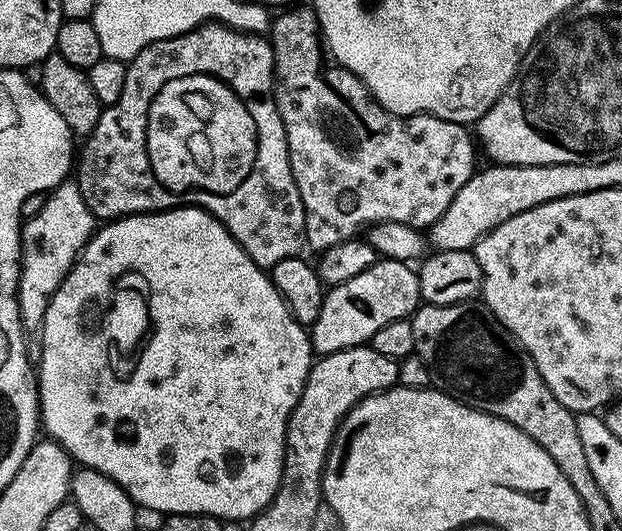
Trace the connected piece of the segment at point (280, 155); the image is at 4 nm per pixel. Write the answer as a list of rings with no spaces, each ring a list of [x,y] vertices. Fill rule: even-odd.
[[[210,21],[207,25],[199,25],[197,29],[186,31],[177,37],[170,39],[162,39],[155,41],[146,46],[142,51],[138,51],[138,55],[127,62],[128,74],[126,75],[126,87],[122,87],[122,99],[118,99],[118,103],[107,106],[101,112],[98,123],[94,127],[94,131],[87,134],[84,145],[84,150],[79,150],[78,164],[74,169],[74,183],[82,191],[82,199],[86,199],[86,207],[90,207],[90,211],[98,219],[115,219],[118,217],[128,217],[131,213],[160,213],[164,209],[178,209],[185,205],[195,205],[204,209],[208,213],[216,216],[221,223],[226,227],[226,231],[230,231],[230,235],[242,247],[242,251],[246,251],[246,255],[250,255],[250,259],[254,259],[254,263],[260,266],[261,269],[268,271],[272,266],[282,263],[282,259],[287,257],[297,256],[305,248],[304,240],[304,204],[302,203],[302,195],[298,195],[298,183],[294,183],[294,175],[290,167],[290,155],[288,154],[288,140],[286,139],[286,131],[282,123],[282,115],[276,106],[276,64],[274,63],[274,55],[272,54],[272,43],[267,36],[259,33],[243,33],[237,29],[231,29],[229,25],[222,25],[218,21]],[[196,75],[210,75],[222,79],[222,83],[226,87],[231,87],[232,91],[236,91],[240,95],[242,103],[248,103],[252,115],[254,115],[254,123],[258,127],[258,171],[248,171],[248,175],[240,181],[240,187],[230,187],[230,193],[226,191],[212,191],[212,189],[170,189],[170,187],[158,187],[160,179],[156,177],[156,169],[152,163],[152,155],[150,155],[150,125],[146,125],[144,117],[146,117],[146,107],[150,103],[150,99],[160,91],[163,85],[180,85],[182,79],[188,77],[196,77]]]

